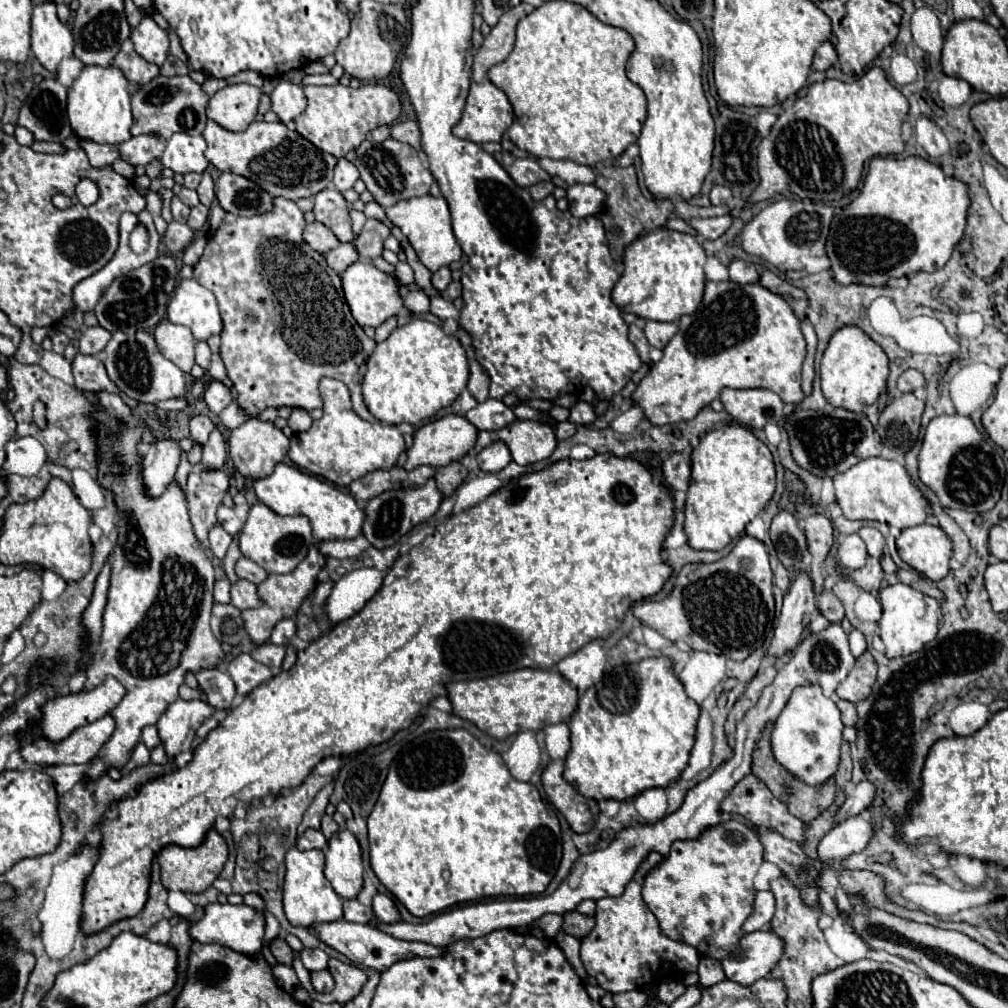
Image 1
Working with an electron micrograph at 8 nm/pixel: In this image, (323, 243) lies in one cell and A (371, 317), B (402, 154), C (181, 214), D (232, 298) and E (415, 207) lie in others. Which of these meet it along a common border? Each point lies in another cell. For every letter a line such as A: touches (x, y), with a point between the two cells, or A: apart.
A: apart
B: apart
C: apart
D: touches (308, 244)
E: apart

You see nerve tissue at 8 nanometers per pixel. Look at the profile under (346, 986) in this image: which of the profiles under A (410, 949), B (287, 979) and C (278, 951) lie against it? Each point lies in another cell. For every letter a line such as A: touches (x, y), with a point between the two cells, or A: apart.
A: touches (358, 965)
B: apart
C: apart

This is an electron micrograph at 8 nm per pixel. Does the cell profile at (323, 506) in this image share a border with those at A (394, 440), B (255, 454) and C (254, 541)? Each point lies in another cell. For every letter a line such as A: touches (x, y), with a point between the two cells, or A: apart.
A: touches (319, 477)
B: touches (270, 474)
C: touches (291, 515)

